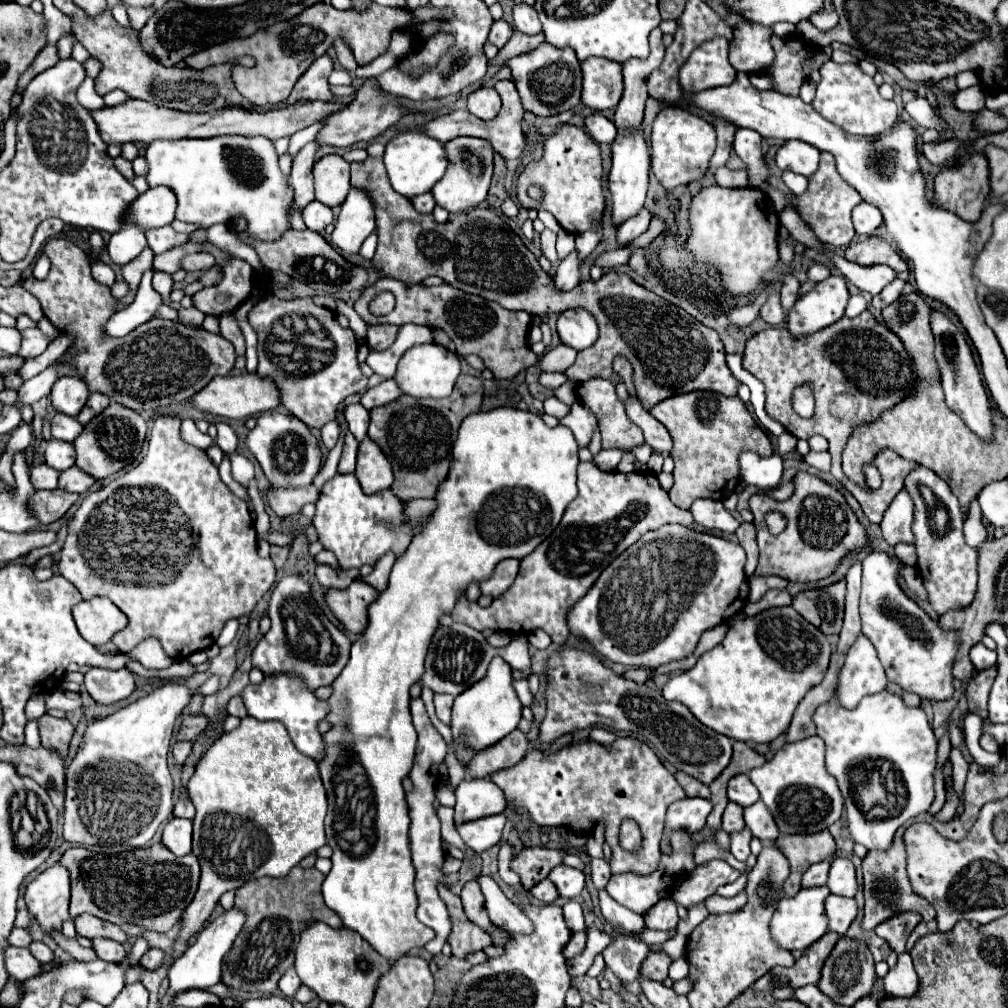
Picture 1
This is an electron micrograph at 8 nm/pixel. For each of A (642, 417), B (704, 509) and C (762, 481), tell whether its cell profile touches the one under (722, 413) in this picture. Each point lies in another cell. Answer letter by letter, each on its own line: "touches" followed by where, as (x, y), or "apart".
A: touches (665, 427)
B: touches (704, 498)
C: touches (749, 451)

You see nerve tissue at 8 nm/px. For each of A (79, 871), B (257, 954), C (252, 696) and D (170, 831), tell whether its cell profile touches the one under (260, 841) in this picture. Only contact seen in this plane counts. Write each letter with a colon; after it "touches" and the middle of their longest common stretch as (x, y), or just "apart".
A: touches (197, 886)
B: touches (267, 876)
C: touches (287, 733)
D: touches (192, 836)

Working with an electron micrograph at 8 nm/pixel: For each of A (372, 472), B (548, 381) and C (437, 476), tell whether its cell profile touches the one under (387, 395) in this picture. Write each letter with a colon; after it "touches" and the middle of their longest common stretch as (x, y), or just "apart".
A: apart
B: apart
C: touches (386, 403)

